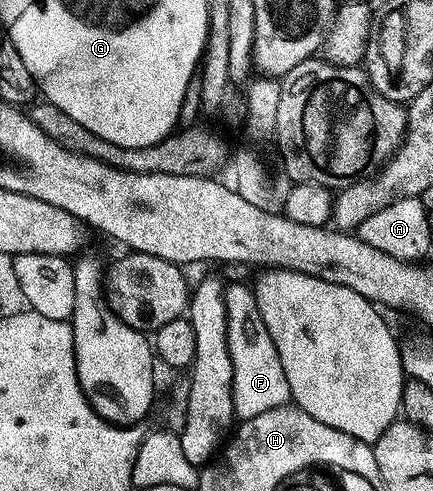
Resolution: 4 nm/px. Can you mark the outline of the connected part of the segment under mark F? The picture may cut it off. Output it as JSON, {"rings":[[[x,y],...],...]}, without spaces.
{"rings":[[[228,283],[223,296],[227,311],[228,352],[232,360],[232,400],[236,417],[245,421],[257,418],[257,414],[265,414],[265,410],[284,407],[291,400],[291,391],[277,346],[273,346],[273,338],[269,338],[261,310],[257,310],[254,291],[248,285],[246,288],[243,284]]]}

